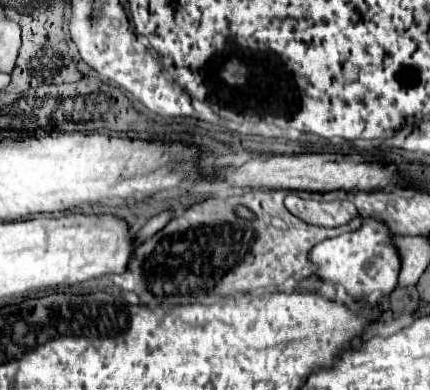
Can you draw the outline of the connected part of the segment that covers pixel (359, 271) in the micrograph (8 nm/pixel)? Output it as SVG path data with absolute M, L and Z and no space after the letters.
M377 219L363 221L363 227L339 237L321 241L309 253L309 261L315 265L315 275L323 283L331 283L335 289L341 285L347 289L347 295L355 301L367 301L373 291L379 291L383 297L389 297L397 287L399 275L399 255L391 245L391 235L383 223Z

